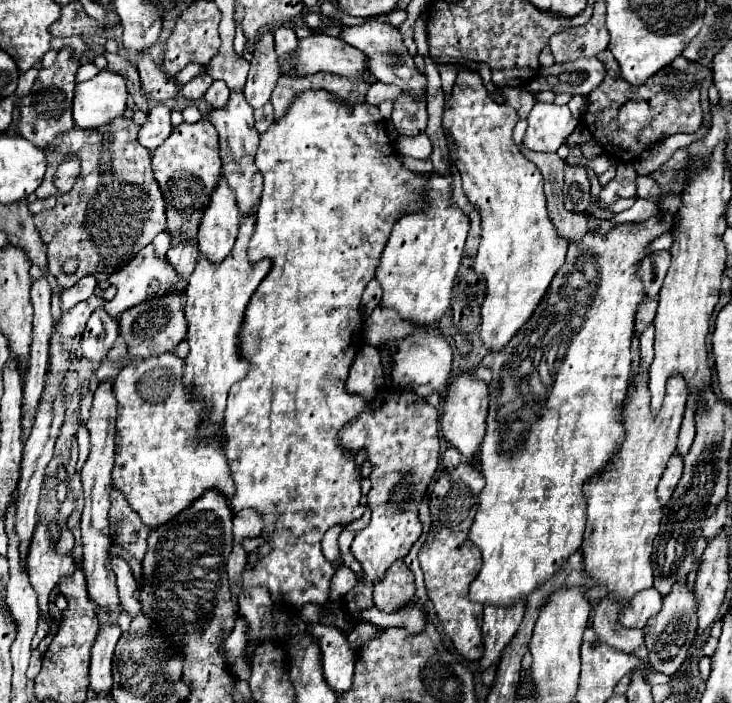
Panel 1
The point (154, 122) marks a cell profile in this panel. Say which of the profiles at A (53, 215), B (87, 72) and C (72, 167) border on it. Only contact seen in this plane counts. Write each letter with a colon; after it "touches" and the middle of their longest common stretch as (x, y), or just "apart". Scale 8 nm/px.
A: touches (142, 144)
B: apart
C: apart

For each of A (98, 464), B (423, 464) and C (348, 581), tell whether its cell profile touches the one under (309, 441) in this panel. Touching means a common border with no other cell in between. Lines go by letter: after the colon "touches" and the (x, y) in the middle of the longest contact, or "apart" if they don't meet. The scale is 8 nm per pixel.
A: apart
B: touches (341, 429)
C: touches (329, 585)

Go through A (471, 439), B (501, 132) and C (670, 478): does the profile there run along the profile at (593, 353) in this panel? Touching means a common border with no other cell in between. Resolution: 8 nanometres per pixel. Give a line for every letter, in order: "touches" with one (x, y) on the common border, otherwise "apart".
A: touches (486, 415)
B: touches (537, 304)
C: apart

